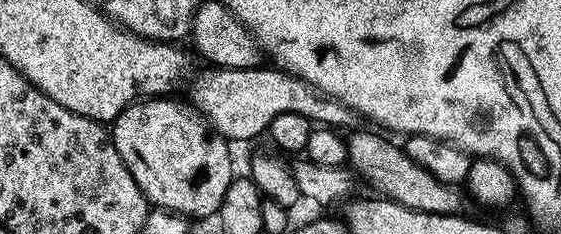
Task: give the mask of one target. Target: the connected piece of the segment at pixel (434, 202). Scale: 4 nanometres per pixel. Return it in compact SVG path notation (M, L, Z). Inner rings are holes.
M357 129L348 134L346 160L359 177L361 175L378 190L378 194L415 211L439 215L462 214L461 206L467 199L460 186L445 184L433 177L425 168L409 158L404 148L398 144L396 146L377 133L361 130Z

